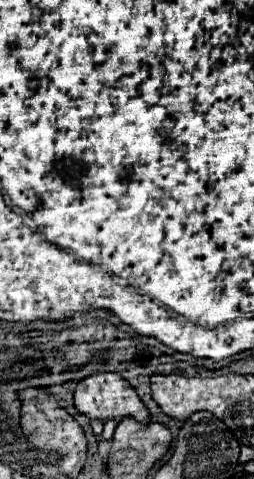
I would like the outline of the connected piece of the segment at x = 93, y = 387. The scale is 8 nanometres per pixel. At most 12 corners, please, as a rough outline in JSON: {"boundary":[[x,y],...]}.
{"boundary":[[120,373],[80,379],[74,405],[90,419],[150,421]]}

